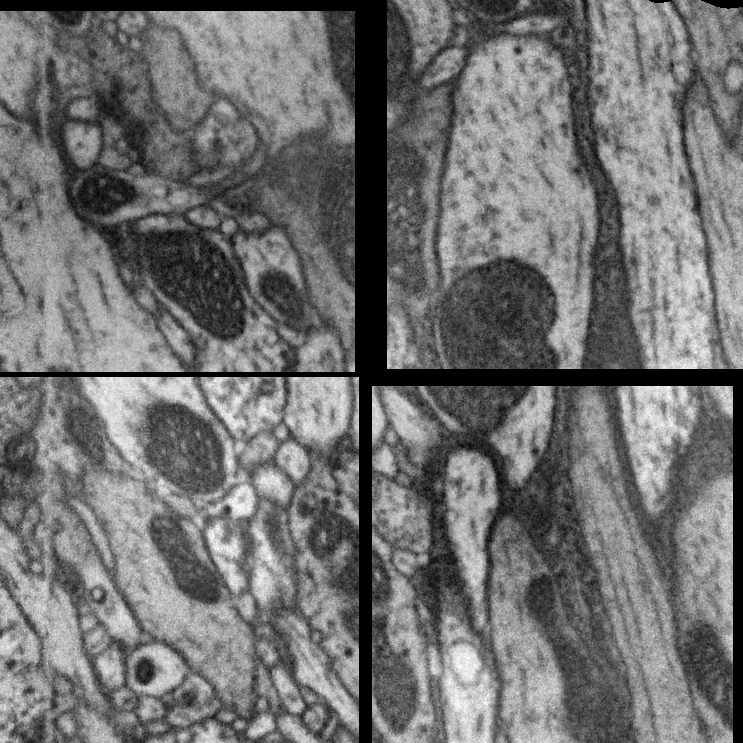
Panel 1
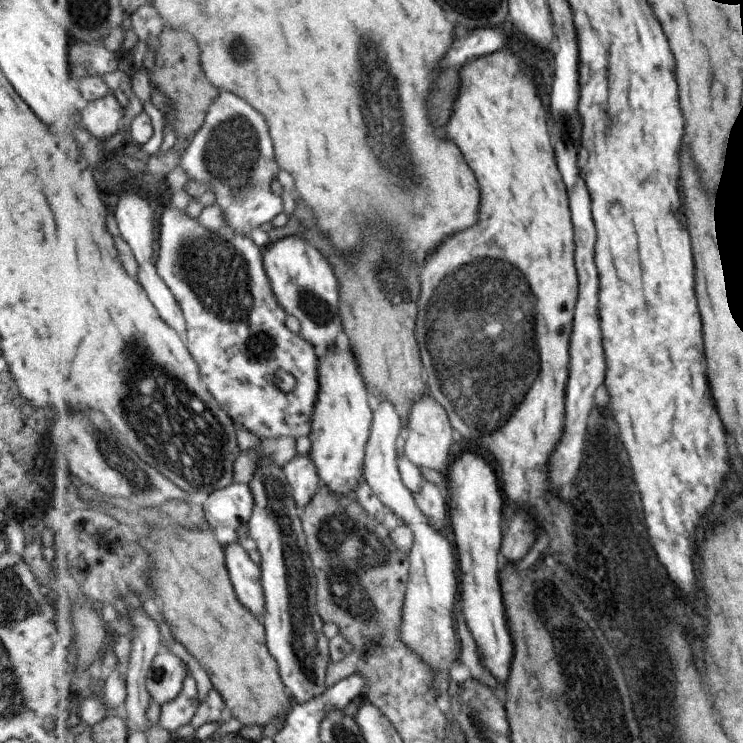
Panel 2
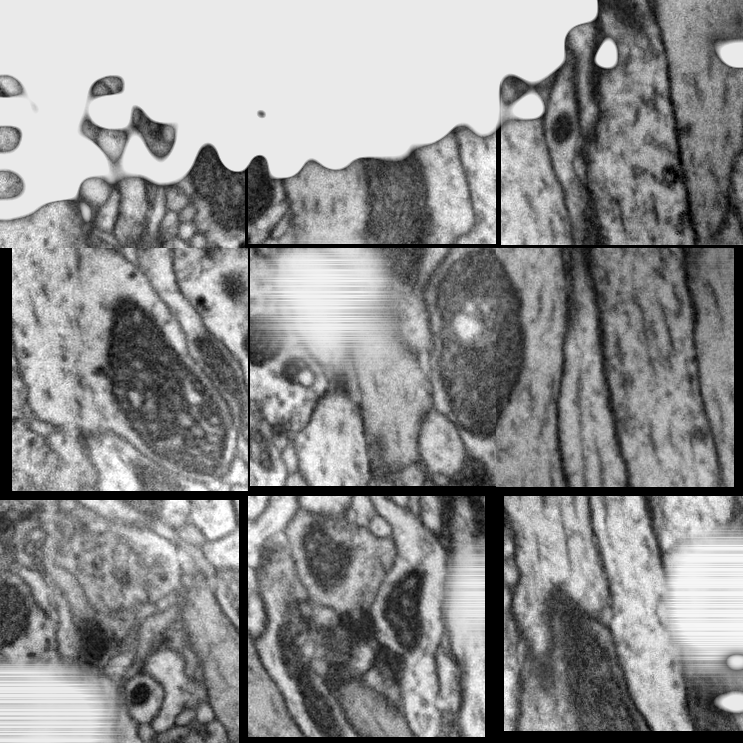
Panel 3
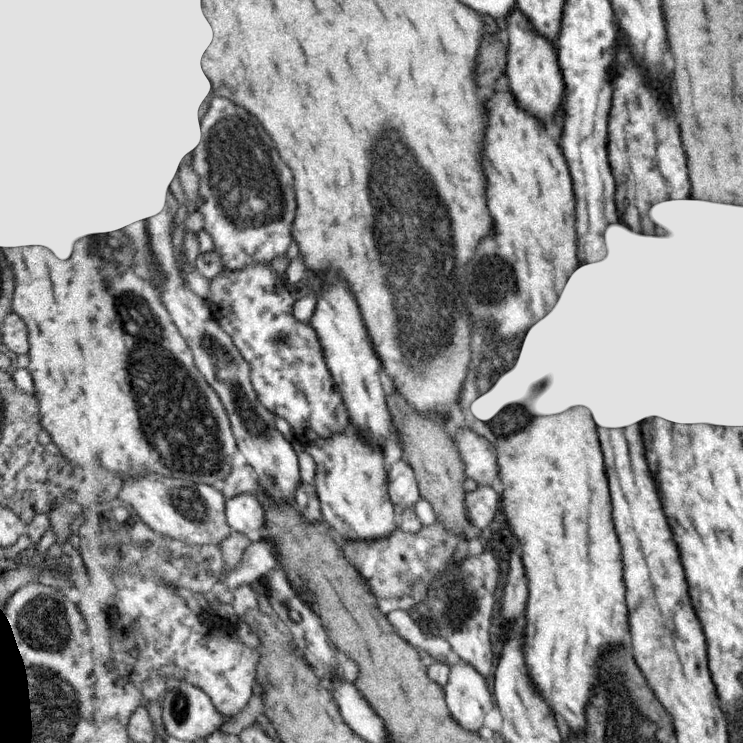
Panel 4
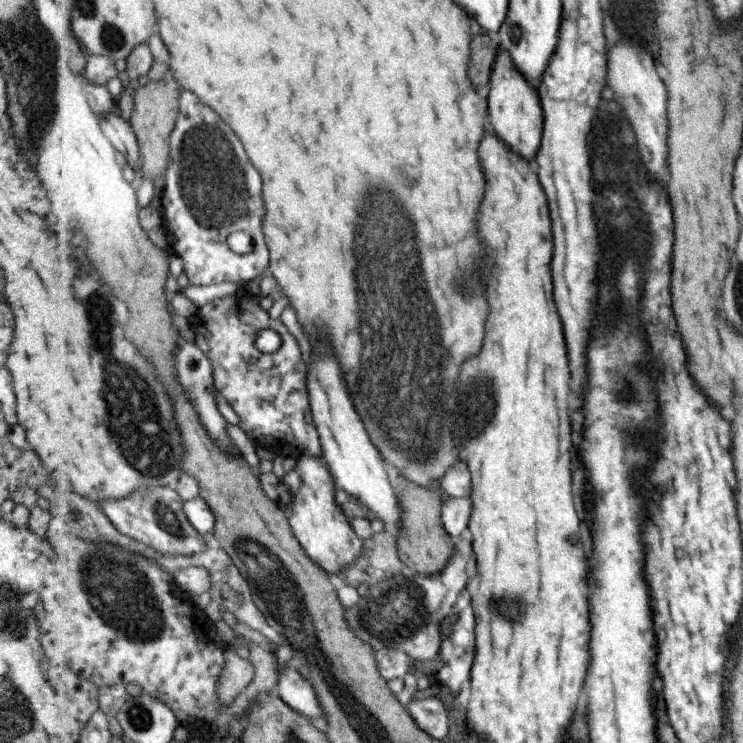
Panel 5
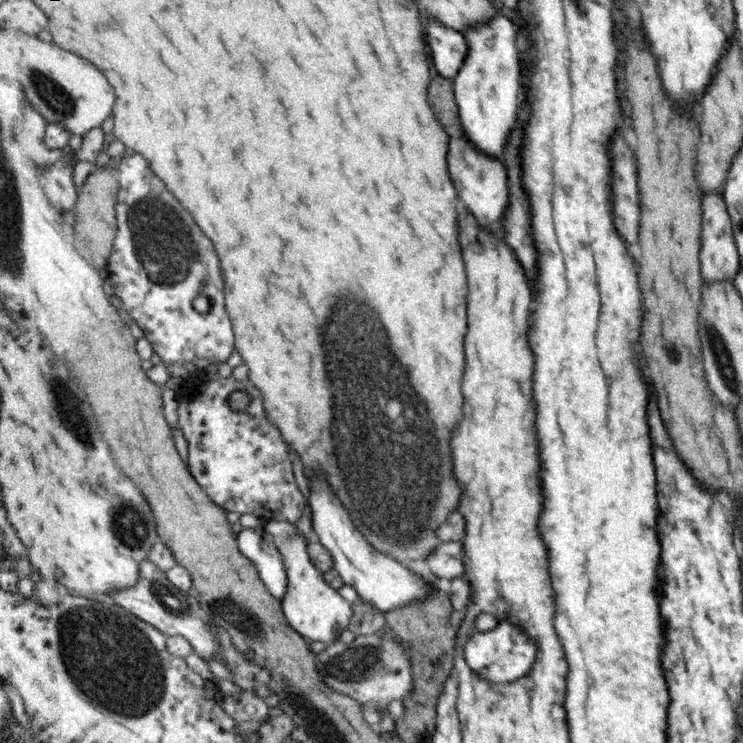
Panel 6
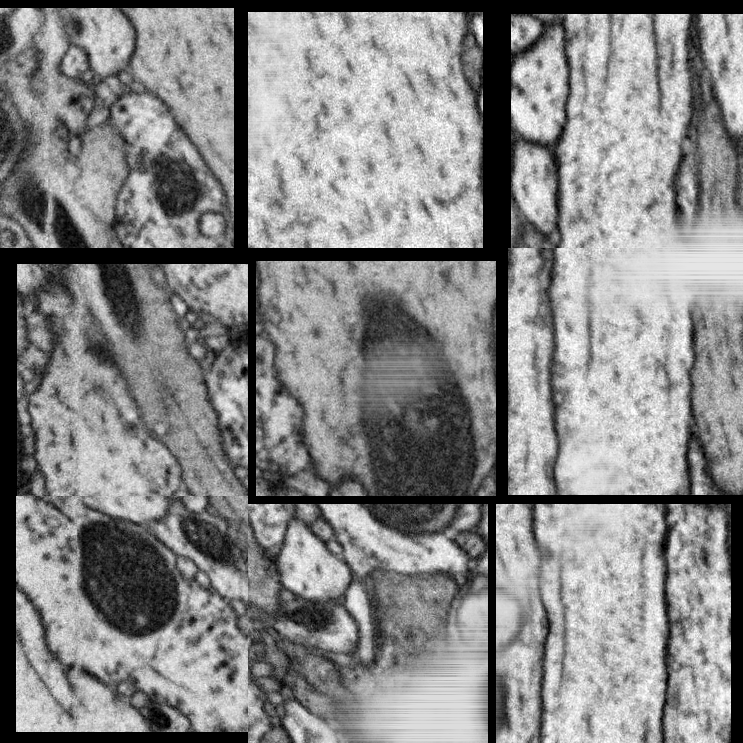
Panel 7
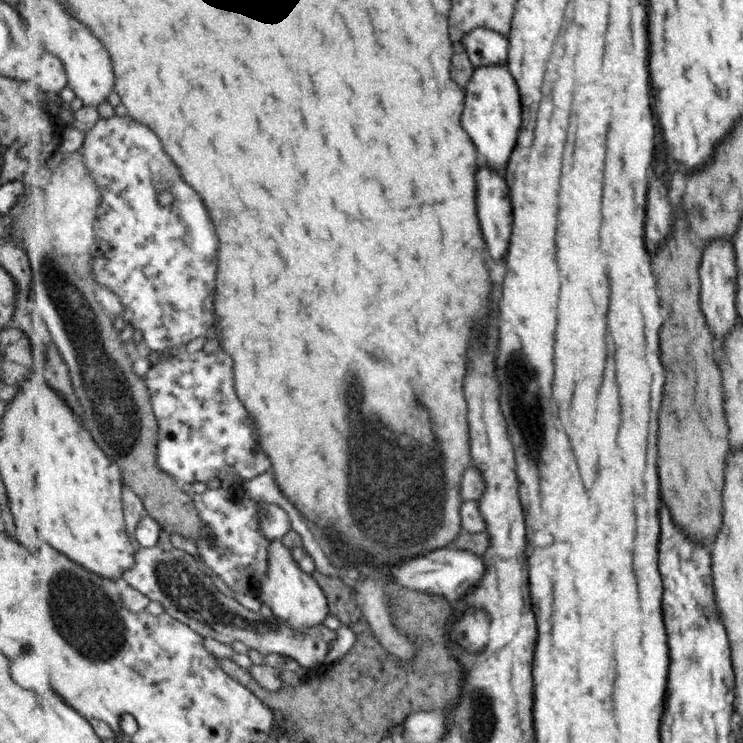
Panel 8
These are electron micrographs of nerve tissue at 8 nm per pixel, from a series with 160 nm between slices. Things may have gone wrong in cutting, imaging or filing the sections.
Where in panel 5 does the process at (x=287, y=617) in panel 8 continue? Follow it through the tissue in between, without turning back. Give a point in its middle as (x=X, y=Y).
(x=325, y=529)

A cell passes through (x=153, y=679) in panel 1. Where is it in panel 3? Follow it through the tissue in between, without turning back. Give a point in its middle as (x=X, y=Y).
(x=146, y=695)

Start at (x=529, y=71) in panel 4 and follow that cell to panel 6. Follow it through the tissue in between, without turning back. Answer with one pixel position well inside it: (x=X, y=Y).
(x=483, y=181)

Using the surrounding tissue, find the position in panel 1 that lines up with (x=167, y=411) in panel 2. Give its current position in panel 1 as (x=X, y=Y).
(x=154, y=416)

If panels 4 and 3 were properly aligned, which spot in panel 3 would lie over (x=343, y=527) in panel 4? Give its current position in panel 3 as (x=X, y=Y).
(x=300, y=525)

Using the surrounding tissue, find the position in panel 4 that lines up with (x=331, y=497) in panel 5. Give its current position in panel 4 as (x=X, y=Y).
(x=361, y=491)

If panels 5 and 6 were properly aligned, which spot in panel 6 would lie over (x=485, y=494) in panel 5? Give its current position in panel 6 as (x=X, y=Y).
(x=472, y=539)

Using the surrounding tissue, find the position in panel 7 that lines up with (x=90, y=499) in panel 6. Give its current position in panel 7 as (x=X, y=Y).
(x=124, y=443)

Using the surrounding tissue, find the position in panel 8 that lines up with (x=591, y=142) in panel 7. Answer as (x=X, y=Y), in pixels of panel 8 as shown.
(x=548, y=143)

